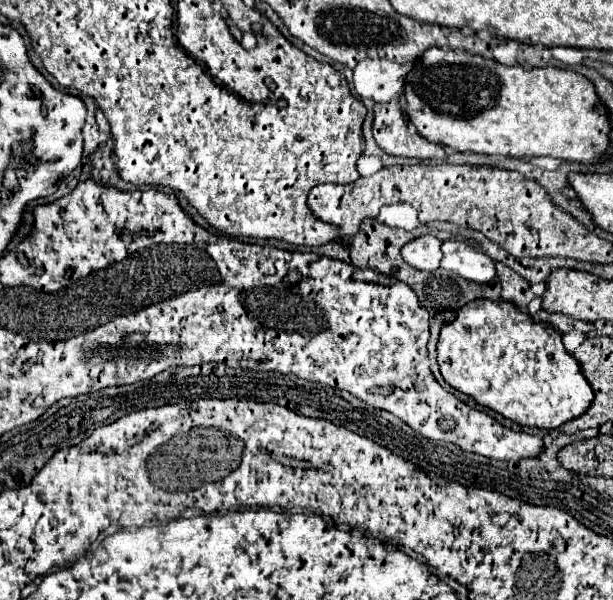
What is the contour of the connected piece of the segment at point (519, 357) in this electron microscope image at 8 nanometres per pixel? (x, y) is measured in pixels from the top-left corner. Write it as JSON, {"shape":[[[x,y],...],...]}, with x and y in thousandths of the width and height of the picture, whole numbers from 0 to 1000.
{"shape":[[[773,500],[770,507],[760,507],[747,520],[744,533],[721,547],[711,590],[718,620],[737,647],[770,660],[780,673],[822,690],[829,700],[845,703],[848,710],[881,717],[910,713],[920,703],[959,687],[969,667],[969,653],[956,637],[940,597],[920,583],[917,560],[904,547],[871,537],[832,503]]]}

